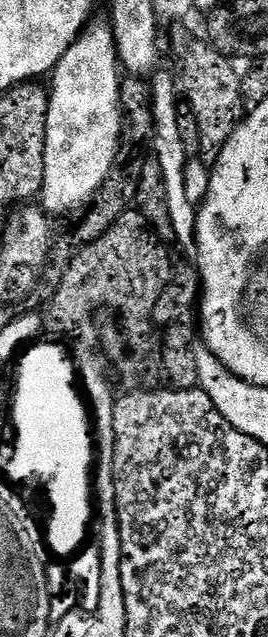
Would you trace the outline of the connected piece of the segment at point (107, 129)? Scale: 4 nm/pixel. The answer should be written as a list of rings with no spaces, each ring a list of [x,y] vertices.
[[[93,19],[72,43],[70,50],[62,54],[62,58],[50,73],[52,84],[50,83],[46,114],[46,170],[42,189],[42,207],[45,213],[72,212],[80,207],[83,209],[96,195],[102,182],[106,182],[116,161],[116,151],[120,149],[121,79],[122,65],[116,54],[116,39],[112,33],[112,25],[107,19]]]

